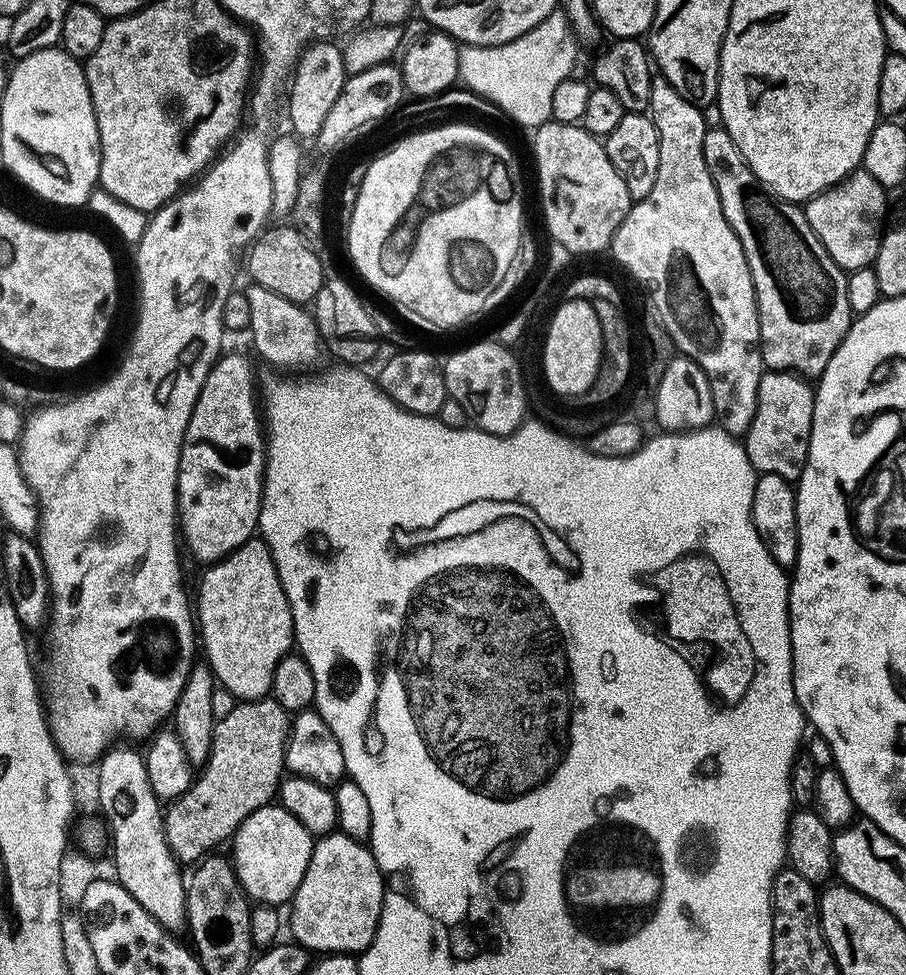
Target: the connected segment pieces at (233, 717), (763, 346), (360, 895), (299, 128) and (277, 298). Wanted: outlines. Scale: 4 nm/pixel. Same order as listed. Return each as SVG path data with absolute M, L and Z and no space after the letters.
M271 698L263 700L241 700L226 714L226 718L215 721L213 740L208 760L199 769L192 784L178 797L167 805L164 813L164 833L168 845L180 861L188 866L191 860L200 862L213 851L215 844L227 841L236 835L236 828L254 810L264 808L277 799L280 782L286 775L284 767L284 751L288 745L290 720L284 708Z
M708 126L704 129L702 158L706 158L706 170L710 170L710 178L718 190L722 214L726 218L726 222L734 230L734 234L738 234L738 242L742 242L742 250L746 254L746 262L750 266L750 274L754 282L754 294L756 295L758 322L760 323L760 359L765 369L768 370L795 372L805 378L818 378L826 370L834 350L838 350L838 346L846 338L846 334L850 330L854 319L854 314L850 310L850 298L846 298L847 275L844 269L839 268L834 262L834 258L830 258L830 254L826 250L826 246L822 246L818 234L814 234L814 230L810 230L810 222L806 218L803 207L799 204L792 204L788 200L778 200L775 196L765 191L760 179L754 174L754 170L750 170L746 158L742 158L742 150L738 150L738 146L734 146L734 138L730 138L730 134L722 126L715 127Z
M333 830L321 836L312 845L310 866L306 866L306 874L298 886L296 895L290 901L292 908L291 939L312 954L359 954L365 952L374 942L374 934L378 930L378 922L384 905L386 881L380 871L376 856L364 840L356 840L353 836L339 830Z
M317 40L305 48L300 56L300 63L296 65L290 78L288 96L288 120L292 123L291 131L301 141L319 137L322 122L326 122L326 114L334 106L338 94L342 94L342 86L348 80L349 74L343 61L341 45L332 40Z
M249 283L246 288L250 302L250 326L252 344L256 352L268 364L281 368L284 374L300 374L303 368L312 368L320 356L322 337L316 329L315 318L305 305L290 302L266 286Z

